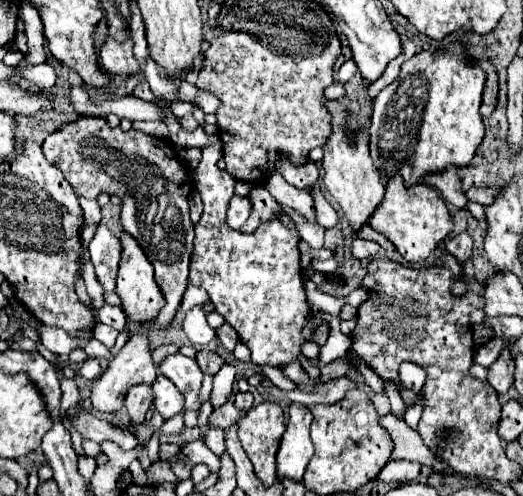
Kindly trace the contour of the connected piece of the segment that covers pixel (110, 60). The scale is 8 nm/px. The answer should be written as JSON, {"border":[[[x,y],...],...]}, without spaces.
{"border":[[[106,36],[104,46],[100,48],[101,65],[110,76],[125,73],[136,74],[139,63],[133,54],[133,41],[126,38],[122,43],[114,40],[112,36]]]}

